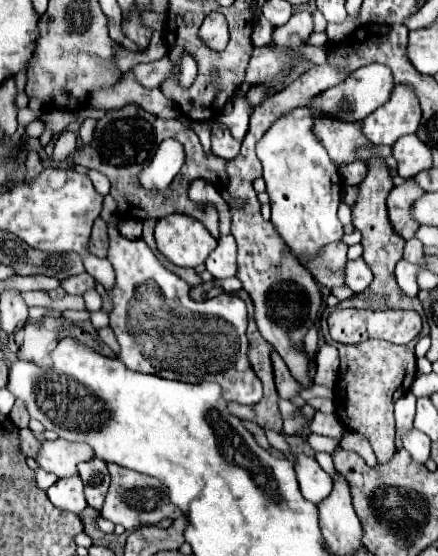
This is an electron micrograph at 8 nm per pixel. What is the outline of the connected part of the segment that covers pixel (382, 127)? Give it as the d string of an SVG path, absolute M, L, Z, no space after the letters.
M396 86L392 90L390 102L360 122L362 134L372 144L392 146L400 136L416 132L420 114L422 112L414 92L406 86Z

